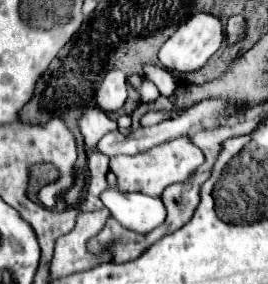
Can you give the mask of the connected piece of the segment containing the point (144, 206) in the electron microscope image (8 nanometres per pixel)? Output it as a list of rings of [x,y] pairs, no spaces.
[[[107,173],[107,183],[109,189],[101,193],[101,201],[125,229],[147,233],[165,221],[167,211],[161,199],[153,199],[141,193],[125,195],[117,191],[113,173]]]

